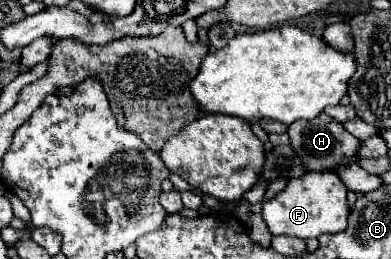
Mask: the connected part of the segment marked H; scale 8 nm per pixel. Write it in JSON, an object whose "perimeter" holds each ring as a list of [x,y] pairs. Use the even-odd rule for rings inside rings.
{"perimeter":[[[325,112],[319,114],[317,118],[313,118],[313,120],[297,120],[297,122],[293,122],[289,126],[287,134],[291,138],[293,150],[303,158],[305,170],[309,170],[309,172],[335,170],[337,166],[343,164],[343,160],[355,158],[357,146],[361,146],[361,142],[357,142],[357,138],[353,138],[339,122],[329,118]]]}

